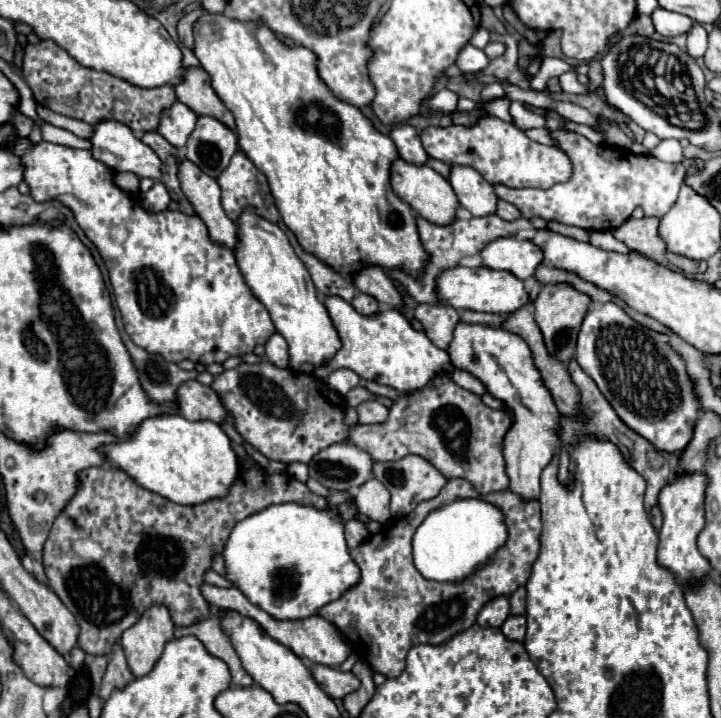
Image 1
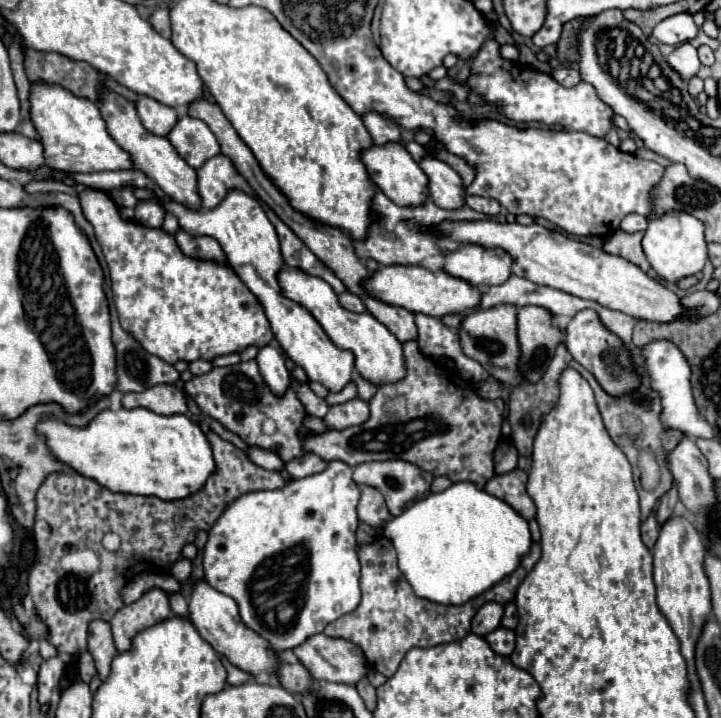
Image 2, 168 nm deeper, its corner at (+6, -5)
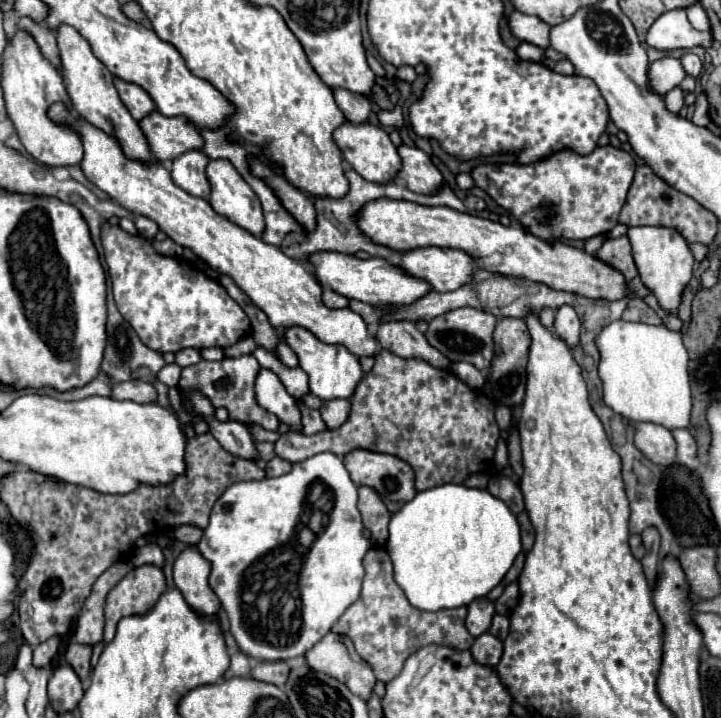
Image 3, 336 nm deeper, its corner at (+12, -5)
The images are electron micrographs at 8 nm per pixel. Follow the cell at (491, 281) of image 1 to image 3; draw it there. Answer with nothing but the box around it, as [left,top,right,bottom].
[310,252,432,306]

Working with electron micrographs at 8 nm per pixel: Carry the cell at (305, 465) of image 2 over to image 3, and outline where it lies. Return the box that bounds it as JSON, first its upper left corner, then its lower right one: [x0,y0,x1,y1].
[266,458,292,476]

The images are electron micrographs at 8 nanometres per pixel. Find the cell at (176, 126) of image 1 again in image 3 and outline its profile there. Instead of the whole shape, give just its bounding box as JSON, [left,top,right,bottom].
[114,78,156,122]

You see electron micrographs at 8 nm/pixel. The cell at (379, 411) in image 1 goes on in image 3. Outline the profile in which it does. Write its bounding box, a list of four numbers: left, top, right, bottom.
[320,398,350,430]

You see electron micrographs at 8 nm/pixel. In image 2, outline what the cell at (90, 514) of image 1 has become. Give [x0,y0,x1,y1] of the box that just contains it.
[28,432,286,656]

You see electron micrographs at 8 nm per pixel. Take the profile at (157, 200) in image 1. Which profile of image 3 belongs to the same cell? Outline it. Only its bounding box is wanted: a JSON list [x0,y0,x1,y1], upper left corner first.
[136,216,158,238]

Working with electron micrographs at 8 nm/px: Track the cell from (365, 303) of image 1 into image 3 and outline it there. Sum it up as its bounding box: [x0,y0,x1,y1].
[322,288,348,308]

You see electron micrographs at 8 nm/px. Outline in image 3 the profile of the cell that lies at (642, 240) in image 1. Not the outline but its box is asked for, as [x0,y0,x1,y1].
[596,236,638,280]

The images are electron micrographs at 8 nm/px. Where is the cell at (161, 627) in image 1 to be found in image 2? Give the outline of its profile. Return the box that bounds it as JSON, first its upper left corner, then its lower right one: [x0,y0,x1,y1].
[110,588,172,652]

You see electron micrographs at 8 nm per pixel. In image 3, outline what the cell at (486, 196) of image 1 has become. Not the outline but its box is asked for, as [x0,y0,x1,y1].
[398,144,444,194]

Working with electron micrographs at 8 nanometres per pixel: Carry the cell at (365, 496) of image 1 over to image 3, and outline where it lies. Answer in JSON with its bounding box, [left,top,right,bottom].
[358,486,390,546]

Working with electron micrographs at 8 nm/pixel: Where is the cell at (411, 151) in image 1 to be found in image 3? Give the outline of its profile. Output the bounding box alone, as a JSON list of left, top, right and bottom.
[334,88,372,124]

